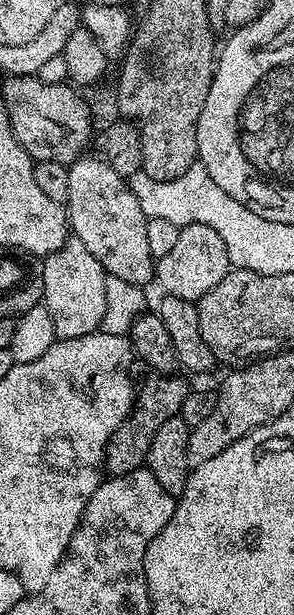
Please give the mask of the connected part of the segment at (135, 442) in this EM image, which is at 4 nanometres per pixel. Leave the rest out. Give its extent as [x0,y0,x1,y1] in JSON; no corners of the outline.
[104,373,190,476]

